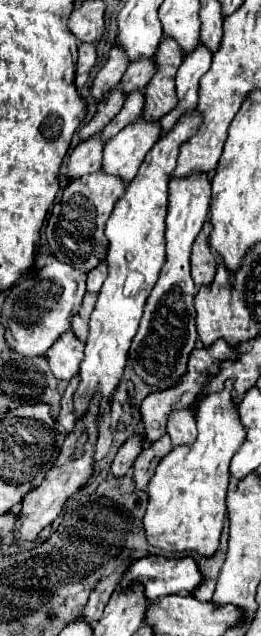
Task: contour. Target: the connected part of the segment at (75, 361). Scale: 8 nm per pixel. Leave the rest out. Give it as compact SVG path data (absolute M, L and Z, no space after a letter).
M66 331L66 335L62 335L46 351L50 369L56 379L70 381L78 373L78 367L82 363L82 347L84 347L84 343L80 339L74 339L72 331Z

